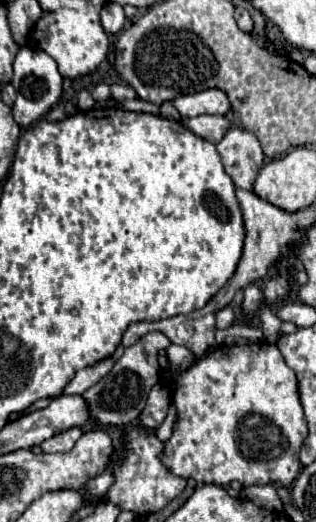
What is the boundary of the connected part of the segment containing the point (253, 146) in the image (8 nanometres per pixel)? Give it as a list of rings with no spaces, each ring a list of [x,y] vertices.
[[[240,127],[230,129],[218,143],[218,153],[222,157],[224,171],[230,175],[234,185],[252,189],[256,175],[264,165],[264,153],[258,139]]]

